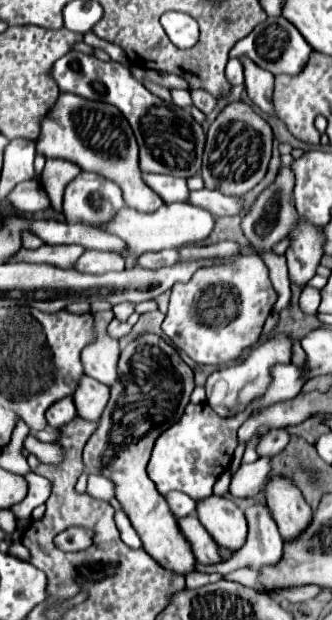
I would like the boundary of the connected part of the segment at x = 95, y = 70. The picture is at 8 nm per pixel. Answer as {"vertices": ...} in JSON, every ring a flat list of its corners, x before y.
{"vertices":[[73,51,53,65,51,77,59,85,61,93,77,93,89,101,109,103,125,115,137,137,141,169,145,173,189,179,201,171,201,157,205,149,203,127,193,119,189,109,181,109,175,103,163,101,147,91,137,79,133,79,129,67,115,61,103,63,93,55]]}

